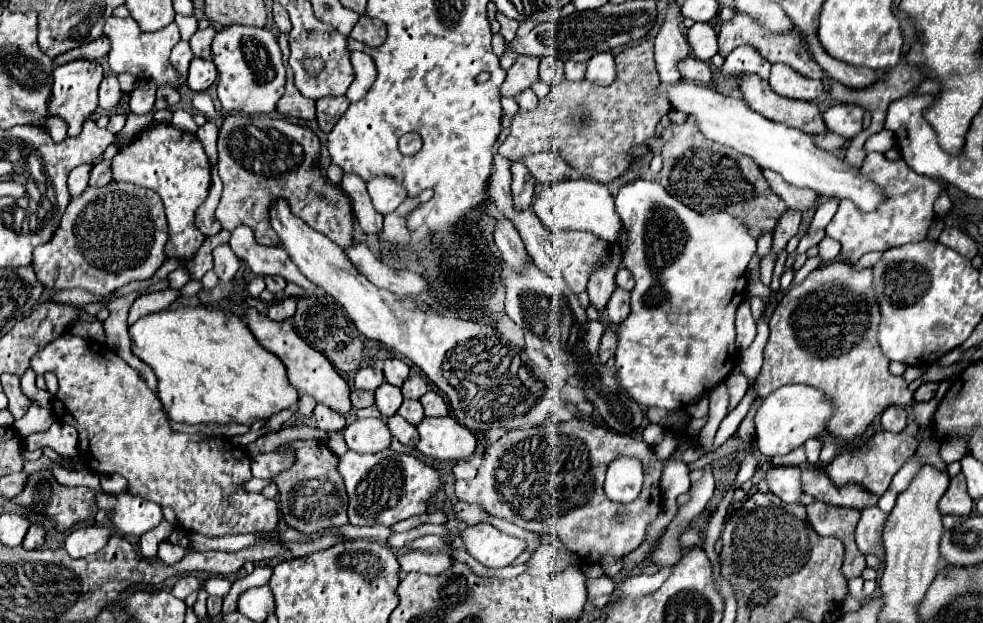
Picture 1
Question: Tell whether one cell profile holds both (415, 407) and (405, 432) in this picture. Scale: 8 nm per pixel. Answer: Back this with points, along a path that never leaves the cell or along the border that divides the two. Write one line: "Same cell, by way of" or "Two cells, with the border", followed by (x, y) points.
Two cells, with the border (397, 414), (401, 415), (401, 417), (403, 417), (403, 419), (406, 419), (409, 423), (412, 423), (413, 425), (417, 426)

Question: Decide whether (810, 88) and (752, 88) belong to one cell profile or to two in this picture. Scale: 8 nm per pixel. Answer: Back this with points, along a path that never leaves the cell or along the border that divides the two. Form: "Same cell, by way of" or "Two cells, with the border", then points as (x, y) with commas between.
Two cells, with the border (768, 80), (771, 89), (777, 95), (781, 95), (781, 97), (801, 101), (815, 102)

